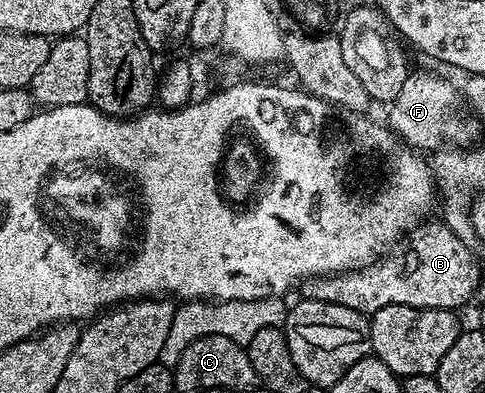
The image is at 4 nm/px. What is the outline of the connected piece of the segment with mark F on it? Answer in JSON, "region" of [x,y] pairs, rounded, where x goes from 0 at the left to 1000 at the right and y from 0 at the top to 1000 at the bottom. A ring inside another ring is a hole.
{"region":[[[843,181],[821,244],[804,265],[802,321],[849,379],[885,387],[932,341],[932,313],[948,267],[948,239],[934,214],[882,181]]]}

